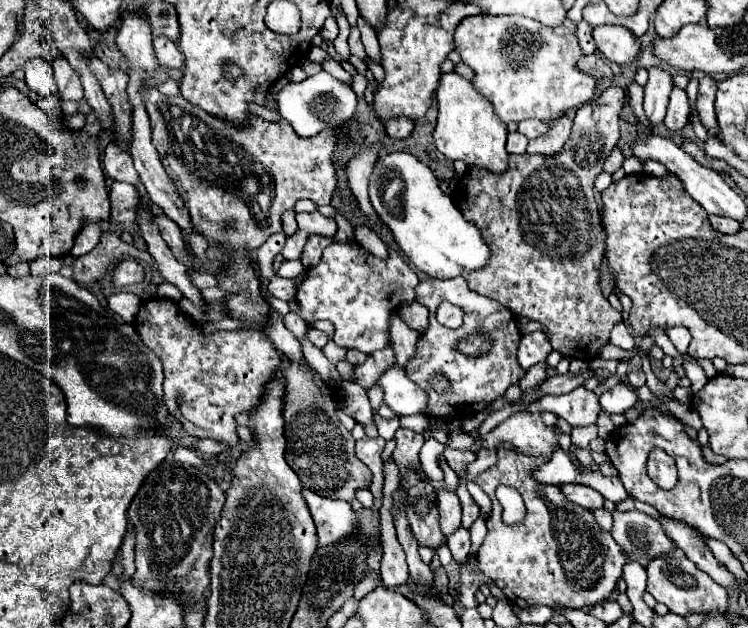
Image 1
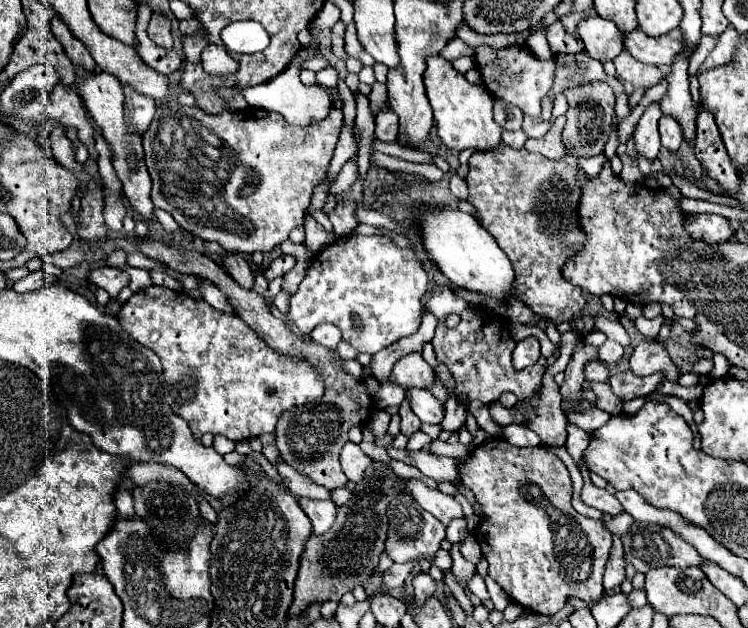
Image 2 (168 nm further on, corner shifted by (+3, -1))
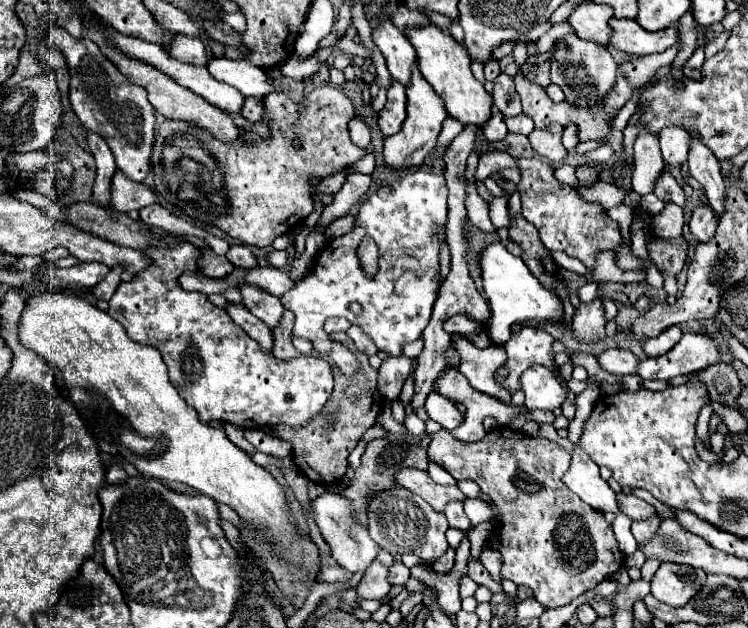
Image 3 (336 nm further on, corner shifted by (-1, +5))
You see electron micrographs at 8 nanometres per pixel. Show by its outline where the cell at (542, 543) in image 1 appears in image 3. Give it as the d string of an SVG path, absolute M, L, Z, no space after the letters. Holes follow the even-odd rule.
M497 427L477 443L463 443L453 439L449 431L441 429L431 437L429 459L447 469L457 481L473 479L481 487L481 491L491 497L491 501L499 509L497 535L499 553L503 555L501 577L513 581L515 585L533 589L535 599L543 607L563 607L577 599L581 593L595 589L603 579L621 569L625 555L619 551L613 529L605 521L603 513L583 503L563 483L563 475L571 463L571 453L559 443L543 437L529 437L511 427Z

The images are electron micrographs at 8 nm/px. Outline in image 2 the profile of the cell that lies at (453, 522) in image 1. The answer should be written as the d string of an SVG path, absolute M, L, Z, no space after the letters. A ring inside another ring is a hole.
M407 479L405 491L409 491L411 497L443 525L449 525L449 521L455 517L463 517L463 509L455 497L441 493L439 489L429 489L421 479Z

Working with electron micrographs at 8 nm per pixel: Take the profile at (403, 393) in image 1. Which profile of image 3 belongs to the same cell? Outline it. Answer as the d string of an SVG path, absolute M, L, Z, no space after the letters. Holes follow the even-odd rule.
M431 391L427 395L425 409L427 409L429 417L433 421L437 421L443 429L453 429L463 421L463 415L457 411L457 405L451 399L439 395L437 391Z

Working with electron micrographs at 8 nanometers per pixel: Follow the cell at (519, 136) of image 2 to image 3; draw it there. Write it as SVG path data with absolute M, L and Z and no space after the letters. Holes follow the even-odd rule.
M517 115L517 117L511 117L511 119L505 119L507 123L507 129L509 133L521 133L521 135L529 135L535 127L533 127L533 121L527 117L527 115Z

